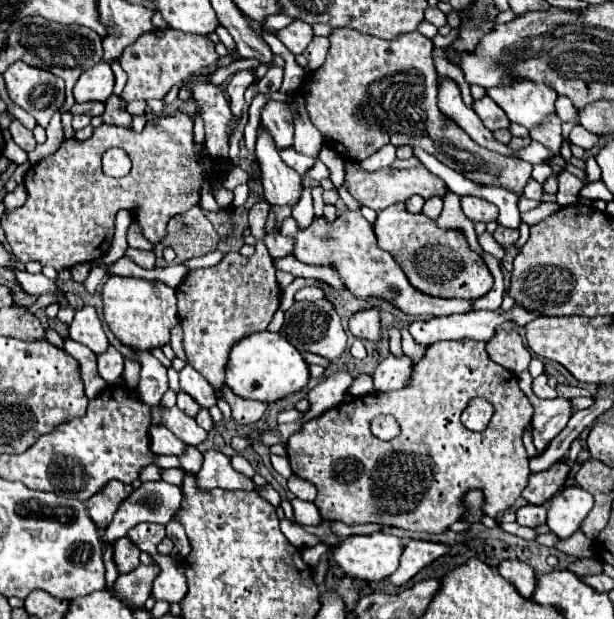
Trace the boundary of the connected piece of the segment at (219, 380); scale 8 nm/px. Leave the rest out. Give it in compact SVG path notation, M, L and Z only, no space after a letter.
M266 200L256 202L250 210L248 220L252 224L252 234L258 240L254 256L244 258L240 252L228 252L216 266L190 272L176 290L178 316L184 328L186 362L192 364L216 392L226 386L226 360L232 344L244 336L266 330L280 304L280 286L274 276L276 270L264 244L268 214L270 206Z

